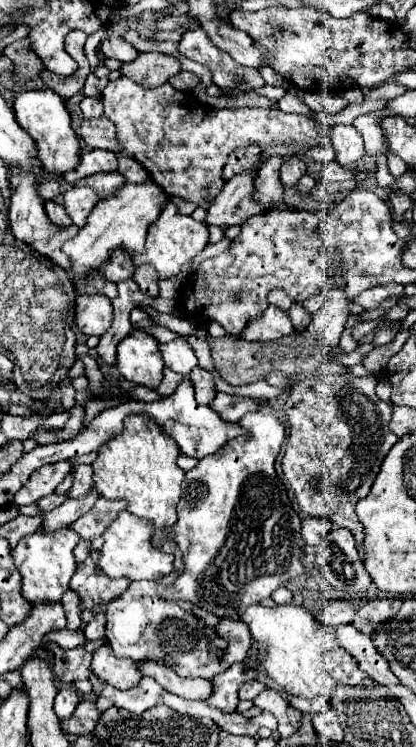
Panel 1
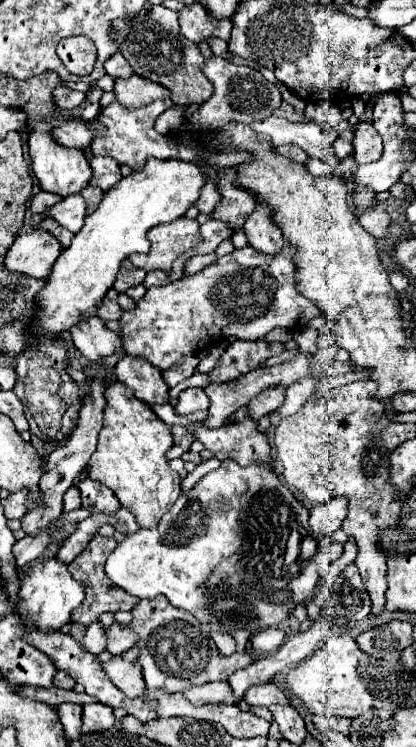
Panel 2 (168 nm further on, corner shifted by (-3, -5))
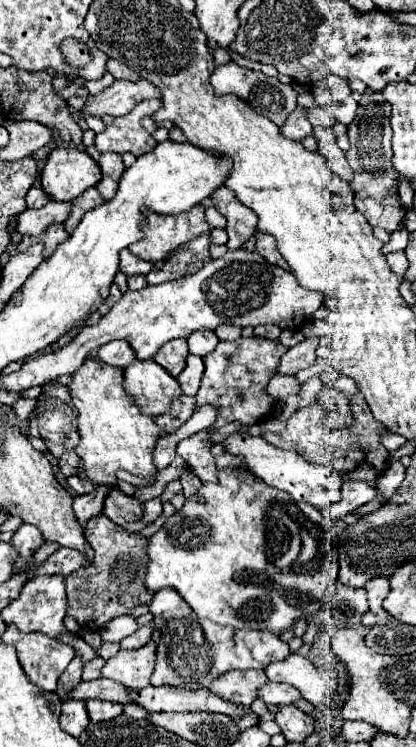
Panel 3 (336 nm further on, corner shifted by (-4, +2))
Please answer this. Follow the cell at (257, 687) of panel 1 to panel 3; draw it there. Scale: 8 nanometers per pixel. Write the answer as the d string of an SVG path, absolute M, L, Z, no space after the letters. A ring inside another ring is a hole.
M266 683L258 689L258 699L262 699L266 705L290 705L300 701L302 693L286 683Z

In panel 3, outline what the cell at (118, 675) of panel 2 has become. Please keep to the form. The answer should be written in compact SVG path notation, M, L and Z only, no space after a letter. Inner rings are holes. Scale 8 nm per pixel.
M146 643L140 649L124 651L120 649L112 659L102 667L102 675L106 679L114 679L128 689L144 689L150 685L150 677L154 671L154 643Z

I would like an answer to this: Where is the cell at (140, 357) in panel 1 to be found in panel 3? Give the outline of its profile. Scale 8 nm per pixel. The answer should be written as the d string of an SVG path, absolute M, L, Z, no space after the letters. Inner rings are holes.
M134 361L124 369L124 387L146 415L162 415L182 395L178 381L154 361Z

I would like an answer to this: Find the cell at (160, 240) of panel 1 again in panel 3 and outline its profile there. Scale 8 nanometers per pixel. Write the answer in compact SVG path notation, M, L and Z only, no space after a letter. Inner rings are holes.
M196 205L180 215L146 213L146 217L148 221L142 225L144 239L132 243L128 249L132 255L152 263L166 259L170 251L174 251L182 243L188 243L210 231L202 205Z

